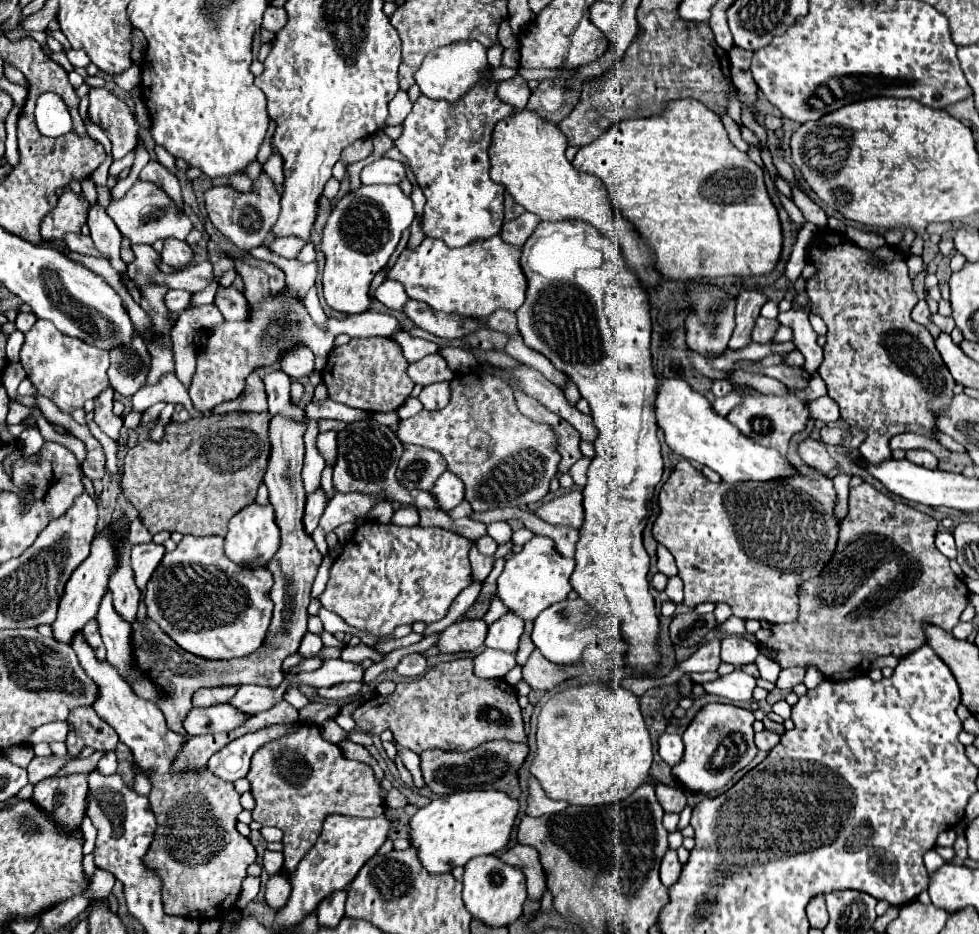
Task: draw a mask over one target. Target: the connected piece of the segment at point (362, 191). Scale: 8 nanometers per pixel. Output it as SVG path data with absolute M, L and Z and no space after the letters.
M367 186L347 192L331 210L323 228L319 248L325 254L323 294L331 308L347 314L365 312L369 308L369 284L383 270L395 252L403 230L411 226L415 208L399 186Z

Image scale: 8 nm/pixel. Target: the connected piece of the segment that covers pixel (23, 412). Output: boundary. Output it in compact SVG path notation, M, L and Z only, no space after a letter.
M11 400L11 408L9 408L9 414L7 414L7 424L19 424L19 422L23 422L27 416L41 416L41 412L37 412L37 410L29 410L27 406L23 406L23 404L19 404L17 400L13 402Z

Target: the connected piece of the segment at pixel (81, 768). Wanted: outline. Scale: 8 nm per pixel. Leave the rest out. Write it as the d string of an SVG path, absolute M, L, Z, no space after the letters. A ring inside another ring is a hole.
M95 752L93 756L89 756L89 758L85 758L85 760L71 760L61 772L57 772L57 774L75 774L75 772L93 772L95 768L97 768L97 762L105 756L107 752Z

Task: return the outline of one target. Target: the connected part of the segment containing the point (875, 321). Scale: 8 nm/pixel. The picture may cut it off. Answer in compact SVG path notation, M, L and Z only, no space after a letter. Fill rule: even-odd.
M829 228L817 232L809 246L809 262L817 266L819 274L807 280L807 296L811 300L811 312L821 316L827 324L827 344L823 348L825 358L817 372L825 380L829 396L839 404L841 418L851 428L861 428L867 434L861 444L863 456L871 464L879 464L879 458L887 458L889 440L895 434L915 432L921 436L937 436L937 412L953 402L953 388L957 382L941 360L935 348L935 338L923 324L913 322L909 316L917 304L917 294L913 292L905 258L895 256L895 248L891 246L875 250L873 254L885 262L885 268L879 270L867 262L869 254L871 252L861 250Z

